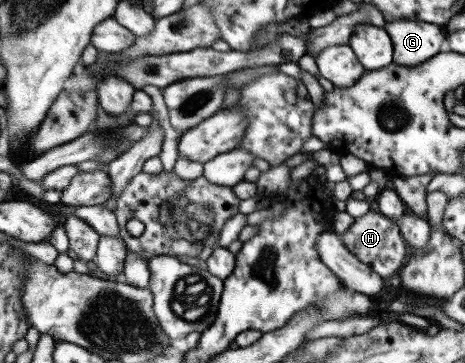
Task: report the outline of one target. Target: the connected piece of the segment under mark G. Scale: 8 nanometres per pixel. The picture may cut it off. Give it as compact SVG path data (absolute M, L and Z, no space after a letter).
M415 19L387 22L382 28L392 43L392 62L415 67L440 52L445 29Z

